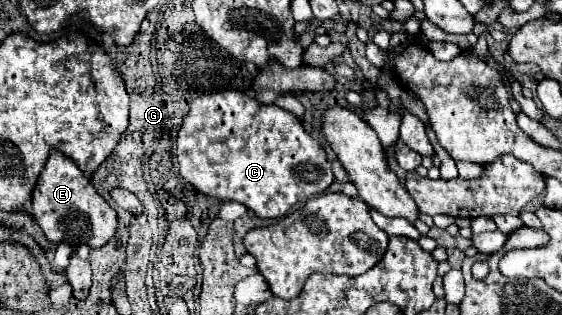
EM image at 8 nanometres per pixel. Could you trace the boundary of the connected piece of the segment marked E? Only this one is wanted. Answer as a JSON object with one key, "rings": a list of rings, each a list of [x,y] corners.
{"rings":[[[58,150],[50,152],[50,158],[38,178],[32,198],[32,216],[42,228],[48,242],[68,242],[72,248],[78,248],[80,244],[88,244],[90,248],[102,248],[110,238],[116,236],[116,212],[94,190],[90,180],[84,178],[80,168]]]}

